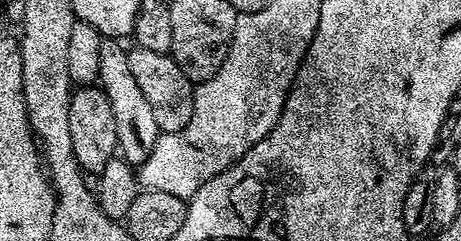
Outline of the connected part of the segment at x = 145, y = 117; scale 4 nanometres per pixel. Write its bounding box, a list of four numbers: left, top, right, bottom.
[98,39,161,167]

